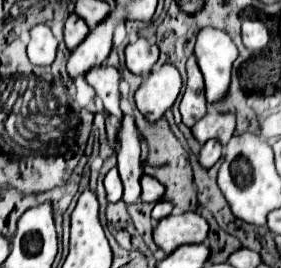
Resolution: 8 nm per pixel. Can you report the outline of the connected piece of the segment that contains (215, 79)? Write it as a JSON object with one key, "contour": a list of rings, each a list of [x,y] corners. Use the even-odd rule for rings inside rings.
{"contour":[[[203,29],[197,35],[195,57],[205,77],[207,103],[221,103],[231,85],[231,67],[237,59],[237,47],[227,33],[219,29]]]}

